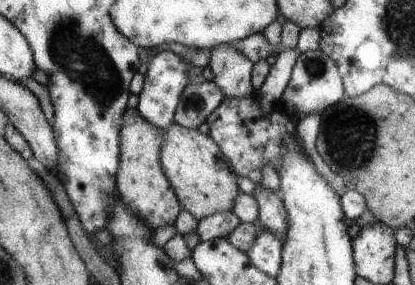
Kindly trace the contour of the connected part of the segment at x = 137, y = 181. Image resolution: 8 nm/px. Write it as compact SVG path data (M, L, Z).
M136 107L128 108L123 116L123 128L122 132L120 132L120 136L122 136L122 154L119 156L116 189L119 190L123 203L129 209L132 209L152 230L166 224L174 224L179 216L179 212L184 209L164 170L164 164L161 163L161 148L164 146L166 134L166 129L157 127L148 119L145 119Z

